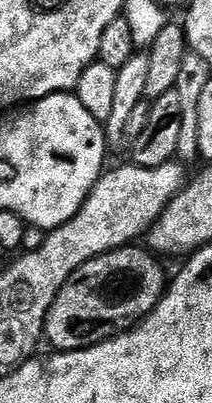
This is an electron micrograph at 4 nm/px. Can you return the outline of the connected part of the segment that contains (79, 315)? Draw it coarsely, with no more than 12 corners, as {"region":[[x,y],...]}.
{"region":[[150,249],[99,254],[65,280],[52,351],[88,350],[152,314],[167,278]]}

